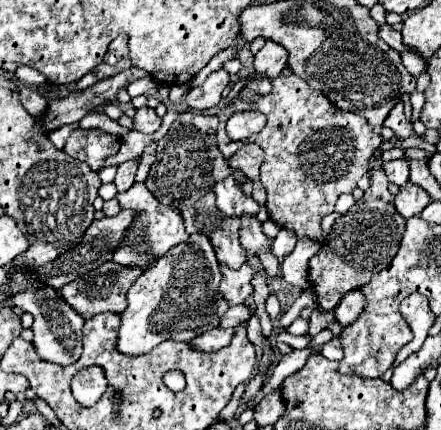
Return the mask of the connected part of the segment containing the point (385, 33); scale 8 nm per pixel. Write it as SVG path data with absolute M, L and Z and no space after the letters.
M382 24L382 26L380 26L380 38L382 38L386 44L390 44L394 50L398 50L398 52L406 52L406 50L408 50L408 48L404 48L404 44L402 44L402 40L400 40L400 32L394 30L390 24Z

